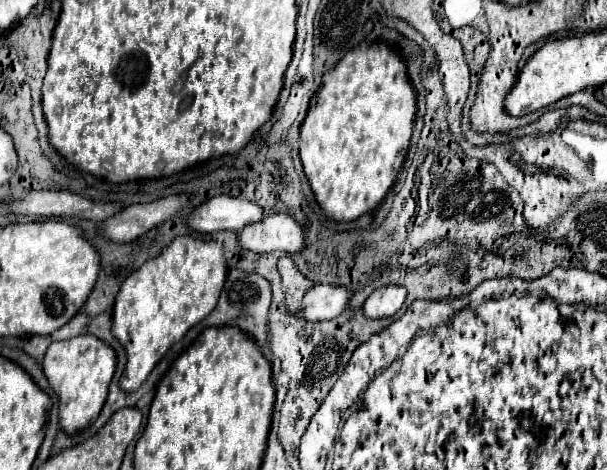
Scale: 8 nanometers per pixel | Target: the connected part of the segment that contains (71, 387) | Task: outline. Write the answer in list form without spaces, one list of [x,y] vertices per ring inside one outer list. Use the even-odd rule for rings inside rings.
[[[81,334],[71,340],[53,342],[43,358],[43,374],[59,398],[59,424],[65,434],[83,430],[89,422],[97,420],[105,400],[111,378],[115,374],[115,352],[109,344],[91,334]]]

